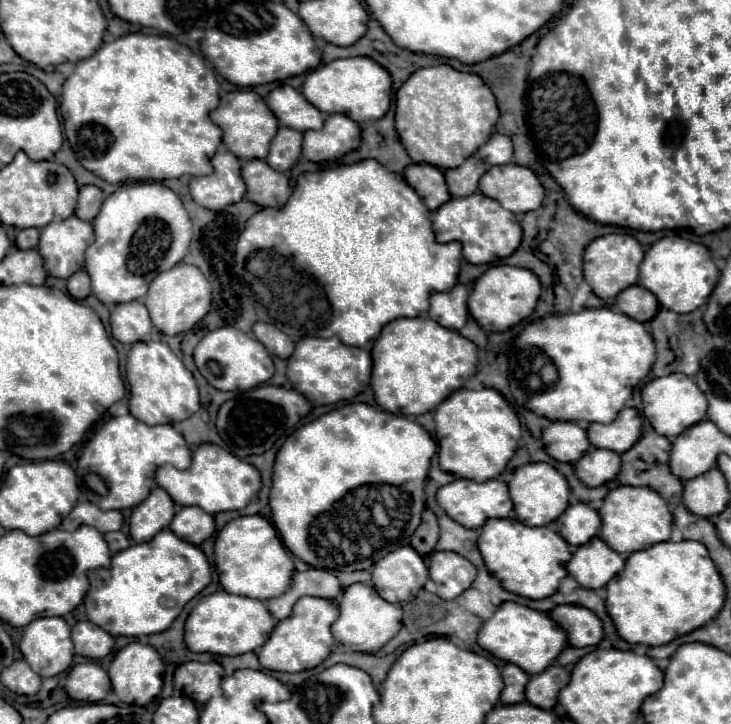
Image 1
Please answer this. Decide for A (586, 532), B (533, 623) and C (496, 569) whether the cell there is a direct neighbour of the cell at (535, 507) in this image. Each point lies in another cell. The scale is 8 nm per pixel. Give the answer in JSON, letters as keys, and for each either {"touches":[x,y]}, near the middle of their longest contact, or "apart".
{"A":{"touches":[561,513]},"B":"apart","C":{"touches":[530,525]}}

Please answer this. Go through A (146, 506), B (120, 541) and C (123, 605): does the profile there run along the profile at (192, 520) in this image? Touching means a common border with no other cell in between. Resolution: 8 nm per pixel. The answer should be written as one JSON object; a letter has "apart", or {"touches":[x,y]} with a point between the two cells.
{"A":{"touches":[173,516]},"B":"apart","C":{"touches":[182,538]}}

